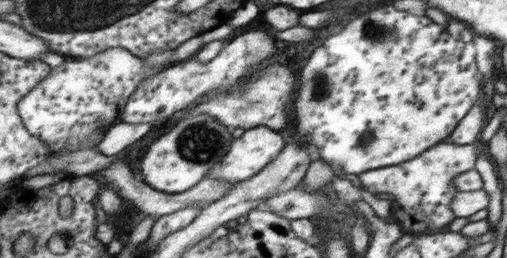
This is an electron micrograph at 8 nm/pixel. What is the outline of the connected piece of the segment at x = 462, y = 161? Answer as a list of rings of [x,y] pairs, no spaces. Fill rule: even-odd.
[[[443,142],[438,146],[431,146],[429,150],[423,151],[409,162],[367,170],[358,176],[363,187],[372,193],[394,195],[390,216],[396,219],[397,224],[403,226],[403,235],[411,233],[414,237],[418,237],[418,235],[431,233],[438,227],[449,225],[456,218],[451,209],[451,200],[459,189],[453,180],[455,176],[475,168],[477,155],[474,143],[457,145]]]

